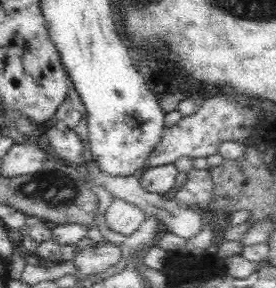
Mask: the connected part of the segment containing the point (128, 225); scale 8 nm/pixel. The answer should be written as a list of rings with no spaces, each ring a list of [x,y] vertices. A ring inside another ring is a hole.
[[[115,199],[104,215],[109,229],[126,236],[137,231],[139,225],[147,219],[143,210],[123,199]]]

